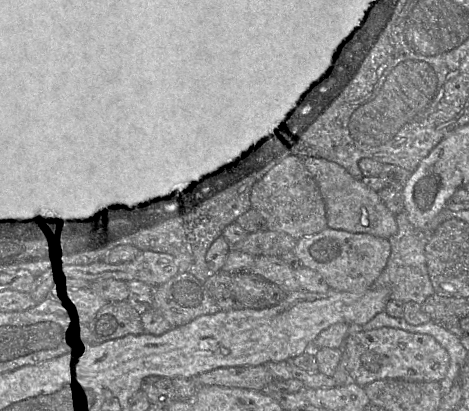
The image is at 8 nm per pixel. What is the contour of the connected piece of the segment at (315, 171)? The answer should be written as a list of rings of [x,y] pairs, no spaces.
[[[316,157],[305,158],[303,162],[315,179],[325,202],[328,227],[387,239],[397,232],[396,215],[383,203],[378,192],[355,179],[335,162]]]

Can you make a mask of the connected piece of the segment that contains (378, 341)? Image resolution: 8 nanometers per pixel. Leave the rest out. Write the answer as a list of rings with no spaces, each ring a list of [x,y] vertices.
[[[392,327],[349,334],[341,350],[346,354],[350,381],[361,387],[384,379],[440,382],[446,376],[450,363],[448,352],[431,335]]]

